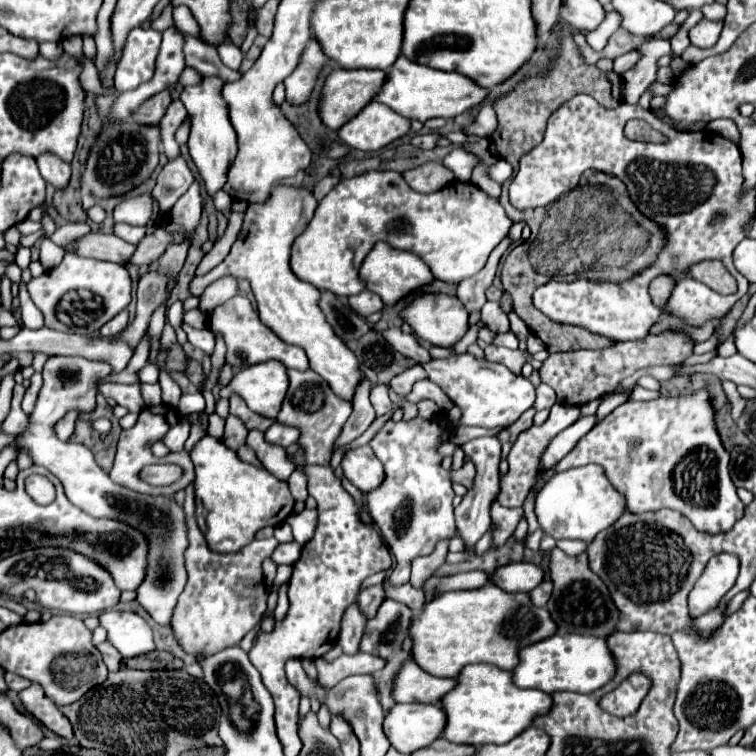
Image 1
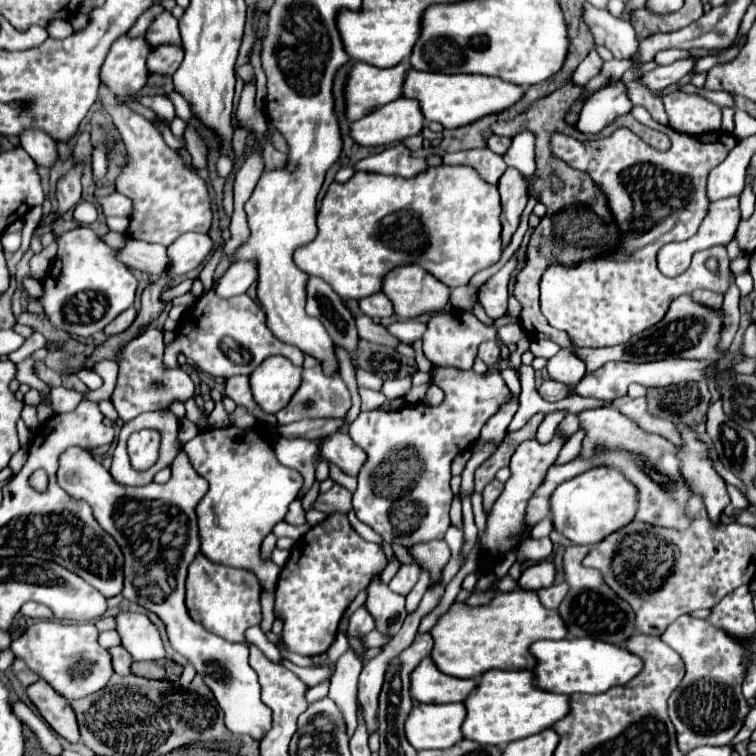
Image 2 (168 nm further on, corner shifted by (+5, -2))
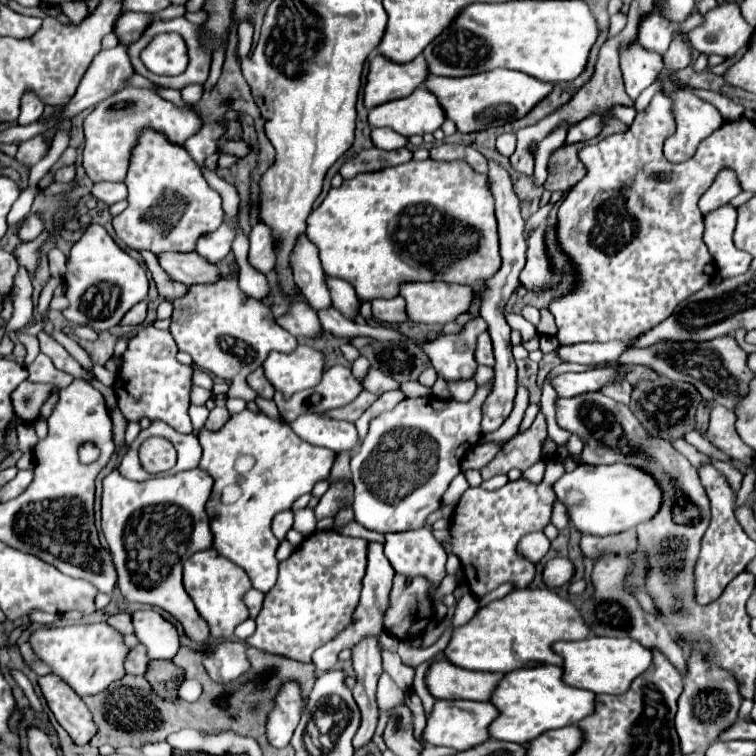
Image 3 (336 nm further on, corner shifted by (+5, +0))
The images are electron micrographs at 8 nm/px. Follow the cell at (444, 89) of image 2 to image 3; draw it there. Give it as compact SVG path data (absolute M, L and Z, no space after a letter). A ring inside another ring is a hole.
M496 68L466 78L430 76L424 86L438 96L440 104L444 104L442 108L446 116L456 122L458 132L478 132L492 126L504 126L516 122L524 118L554 88L552 84L536 80L524 72L504 70L504 68Z

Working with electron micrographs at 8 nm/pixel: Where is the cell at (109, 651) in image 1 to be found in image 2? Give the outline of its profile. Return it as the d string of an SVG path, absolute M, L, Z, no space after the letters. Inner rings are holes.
M114 646L108 650L110 652L110 658L112 658L112 668L116 674L130 674L130 664L132 664L132 658L130 654L122 648L122 646Z

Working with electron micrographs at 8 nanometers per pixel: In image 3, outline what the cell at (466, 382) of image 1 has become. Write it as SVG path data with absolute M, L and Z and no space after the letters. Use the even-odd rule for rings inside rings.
M492 384L480 386L470 402L456 402L456 400L438 400L434 396L426 398L404 398L396 404L394 410L382 412L370 422L370 430L366 440L362 442L360 450L352 454L352 480L356 486L354 492L354 520L360 522L368 530L376 532L404 532L422 528L426 518L440 508L442 494L450 486L452 478L460 474L460 460L466 456L472 444L480 442L480 408L484 398L490 394ZM410 492L406 498L400 496ZM376 494L388 494L388 500Z

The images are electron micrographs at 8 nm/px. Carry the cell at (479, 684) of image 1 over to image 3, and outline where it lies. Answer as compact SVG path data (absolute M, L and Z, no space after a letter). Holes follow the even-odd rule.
M542 664L536 668L520 668L504 676L496 686L490 702L500 710L500 716L490 726L490 736L496 740L526 744L546 730L578 724L594 712L594 692L572 688L562 680L562 666Z

